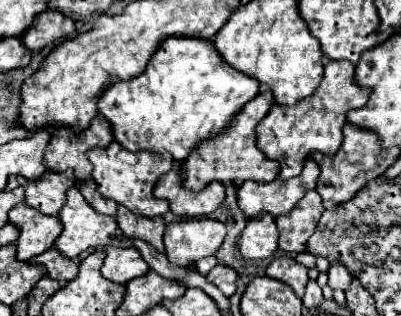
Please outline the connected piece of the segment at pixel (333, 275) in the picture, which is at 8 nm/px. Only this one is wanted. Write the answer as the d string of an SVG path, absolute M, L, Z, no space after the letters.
M331 263L329 265L329 285L333 289L347 289L351 285L351 273L347 271L347 267L343 267L343 263Z

